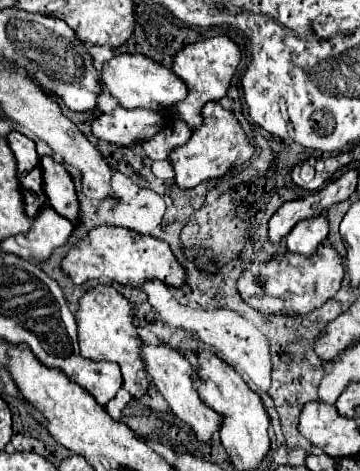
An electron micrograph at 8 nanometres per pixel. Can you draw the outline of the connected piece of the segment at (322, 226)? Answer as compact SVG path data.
M320 214L320 218L306 218L290 230L286 236L288 252L296 252L302 256L312 256L320 242L328 236L328 218Z

